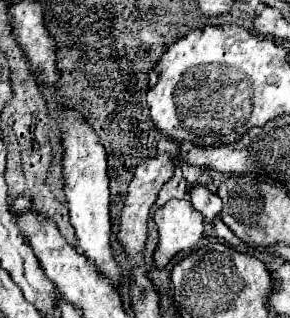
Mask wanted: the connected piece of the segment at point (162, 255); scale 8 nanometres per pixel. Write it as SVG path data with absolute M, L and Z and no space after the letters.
M185 198L169 200L157 208L153 220L159 230L155 264L163 268L179 252L191 252L203 236L203 216Z

